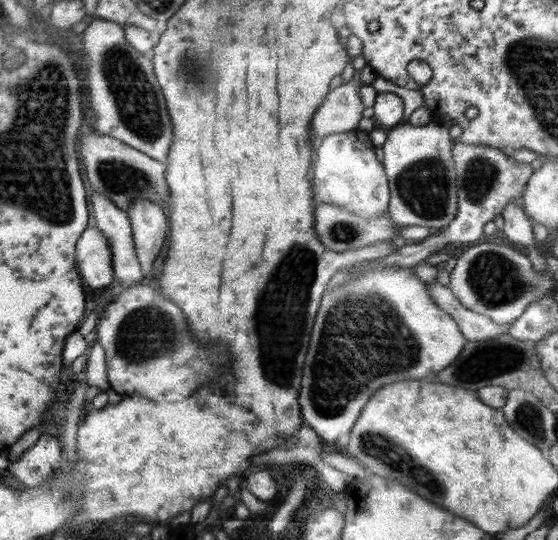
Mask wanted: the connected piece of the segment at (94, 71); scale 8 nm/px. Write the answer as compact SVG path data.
M93 17L90 24L83 31L81 40L82 55L84 55L84 59L86 59L86 69L84 69L84 71L86 71L86 77L88 77L86 79L86 87L90 89L90 91L88 91L88 101L90 101L90 105L92 105L90 109L92 109L92 111L94 111L94 115L96 115L96 121L98 121L98 123L94 123L94 125L96 125L96 129L98 129L98 133L115 137L116 139L122 141L122 143L127 143L130 147L133 147L134 149L149 155L152 159L166 164L170 144L172 143L173 138L173 125L167 110L165 97L163 96L162 89L160 88L157 77L155 76L155 71L151 59L148 59L137 49L134 49L134 46L130 45L126 39L124 28L121 25L114 23L113 21Z

